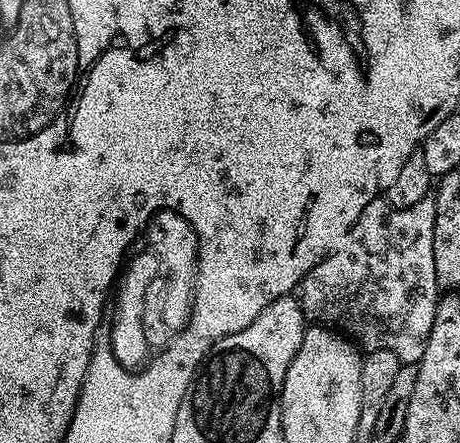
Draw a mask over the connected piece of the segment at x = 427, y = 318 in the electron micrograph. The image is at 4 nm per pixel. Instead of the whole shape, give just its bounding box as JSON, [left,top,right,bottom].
[300,196,440,365]

